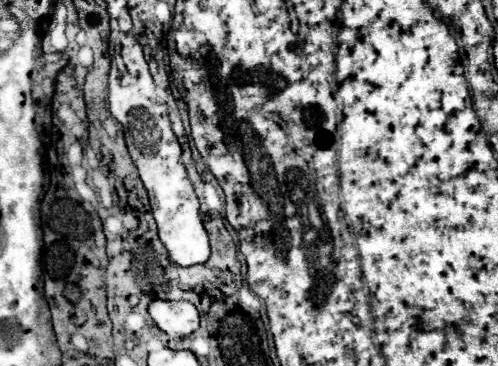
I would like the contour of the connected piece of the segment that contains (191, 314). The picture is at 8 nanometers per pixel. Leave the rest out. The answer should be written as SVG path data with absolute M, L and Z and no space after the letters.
M152 299L148 305L148 313L152 321L168 335L190 335L198 329L198 311L188 301L166 301L166 299Z

